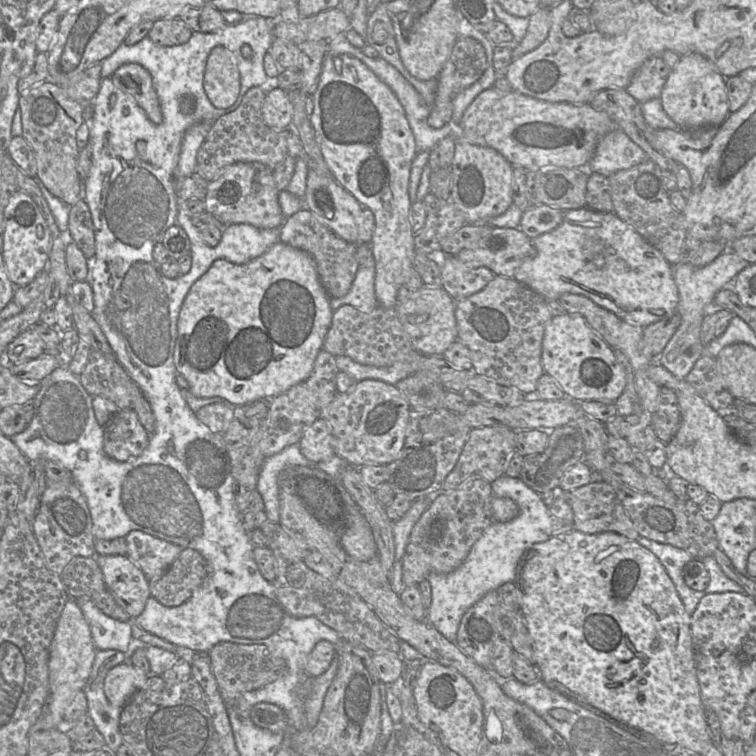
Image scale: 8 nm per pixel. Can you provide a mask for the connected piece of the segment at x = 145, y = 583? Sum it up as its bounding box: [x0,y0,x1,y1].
[95,555,149,617]

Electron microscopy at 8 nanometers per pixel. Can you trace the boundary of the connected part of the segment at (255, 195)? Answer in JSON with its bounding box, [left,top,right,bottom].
[205,163,285,229]

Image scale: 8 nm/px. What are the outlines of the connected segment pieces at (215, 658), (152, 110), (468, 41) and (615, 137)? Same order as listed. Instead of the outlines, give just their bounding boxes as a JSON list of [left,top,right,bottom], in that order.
[[208,642,287,709],[111,63,163,125],[428,37,487,128],[580,129,647,178]]

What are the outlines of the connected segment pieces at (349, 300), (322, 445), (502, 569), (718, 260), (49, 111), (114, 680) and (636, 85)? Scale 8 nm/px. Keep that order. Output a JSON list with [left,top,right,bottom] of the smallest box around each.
[[330,267,378,313],[297,417,335,463],[427,476,552,643],[659,253,749,380],[19,81,84,207],[104,663,148,708],[625,58,665,103]]

